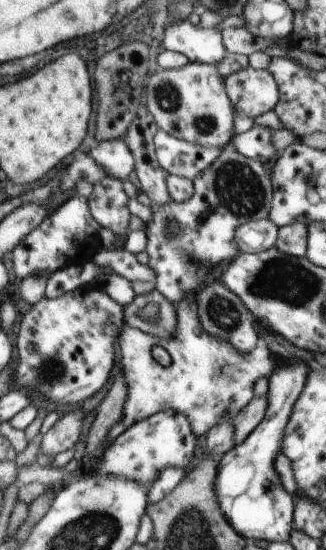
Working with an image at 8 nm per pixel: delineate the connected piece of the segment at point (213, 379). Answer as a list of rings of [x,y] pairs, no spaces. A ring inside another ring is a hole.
[[[186,299],[179,301],[177,303],[172,302],[172,305],[176,304],[176,337],[172,337],[172,339],[156,339],[154,335],[148,335],[147,333],[138,331],[138,329],[134,329],[134,327],[128,327],[128,324],[122,325],[122,329],[120,329],[118,349],[120,349],[120,371],[122,372],[122,377],[124,377],[126,382],[126,399],[124,401],[124,405],[122,405],[122,417],[120,417],[120,421],[116,423],[116,425],[112,425],[110,431],[108,431],[109,441],[113,440],[116,436],[120,435],[124,430],[128,430],[129,426],[134,426],[136,422],[140,422],[144,418],[150,418],[151,415],[158,414],[159,411],[172,410],[183,413],[189,420],[191,420],[192,431],[196,432],[196,435],[200,435],[202,439],[204,439],[204,435],[208,433],[212,429],[212,427],[217,426],[222,419],[233,419],[233,417],[239,413],[243,407],[246,407],[248,403],[251,402],[251,390],[252,385],[254,385],[255,381],[263,377],[265,379],[268,378],[268,375],[276,369],[276,365],[278,365],[278,357],[274,357],[270,351],[268,351],[268,347],[264,343],[263,339],[260,339],[258,345],[254,350],[249,353],[240,353],[240,351],[236,351],[232,345],[228,345],[226,341],[222,341],[222,339],[218,339],[218,337],[212,337],[212,335],[208,335],[208,331],[204,331],[203,324],[200,323],[200,317],[198,309],[196,309],[196,301],[192,299]],[[160,346],[162,349],[166,350],[166,353],[170,355],[170,364],[168,368],[163,368],[159,363],[155,362],[155,359],[152,359],[152,347]]]

